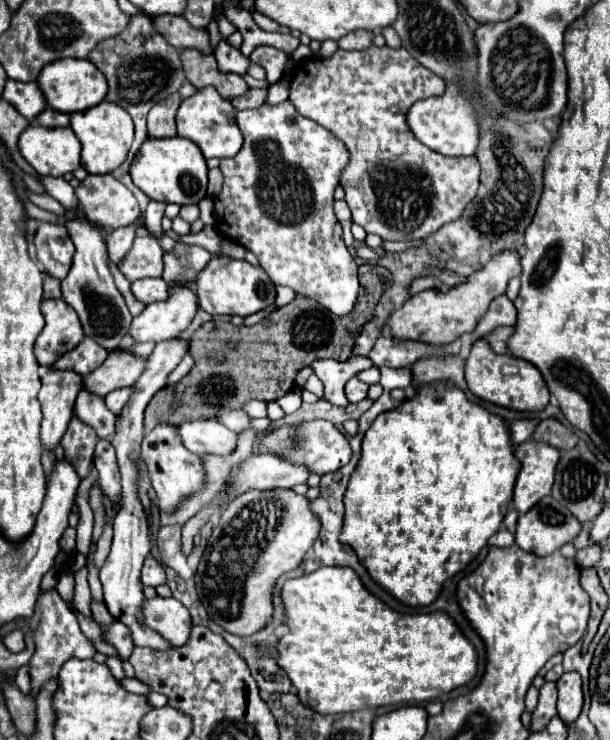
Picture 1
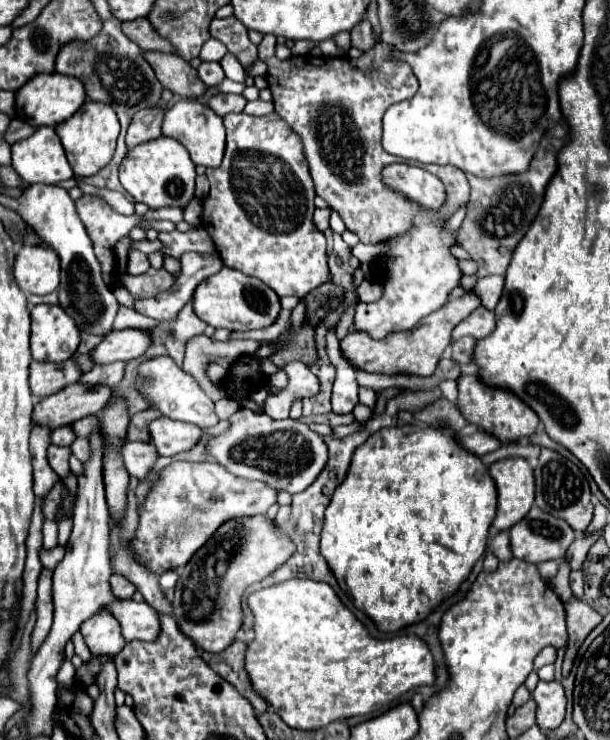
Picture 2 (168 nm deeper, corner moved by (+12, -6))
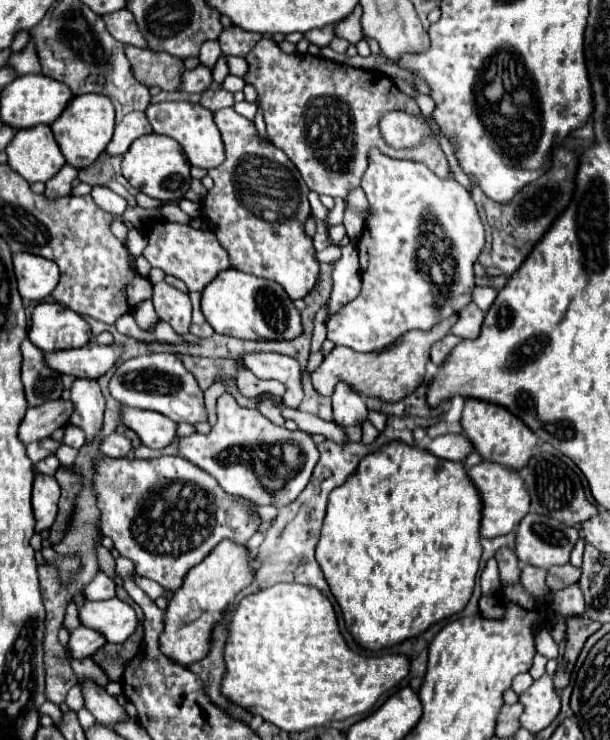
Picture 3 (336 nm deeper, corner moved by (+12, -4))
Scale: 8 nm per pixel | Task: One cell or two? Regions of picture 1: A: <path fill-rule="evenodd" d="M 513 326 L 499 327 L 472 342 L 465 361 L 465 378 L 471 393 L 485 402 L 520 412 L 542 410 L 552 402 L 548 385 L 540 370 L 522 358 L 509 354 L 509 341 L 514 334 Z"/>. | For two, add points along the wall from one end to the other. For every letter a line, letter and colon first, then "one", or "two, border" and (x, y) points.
A: two, border (487, 337), (489, 345), (497, 353), (508, 353)

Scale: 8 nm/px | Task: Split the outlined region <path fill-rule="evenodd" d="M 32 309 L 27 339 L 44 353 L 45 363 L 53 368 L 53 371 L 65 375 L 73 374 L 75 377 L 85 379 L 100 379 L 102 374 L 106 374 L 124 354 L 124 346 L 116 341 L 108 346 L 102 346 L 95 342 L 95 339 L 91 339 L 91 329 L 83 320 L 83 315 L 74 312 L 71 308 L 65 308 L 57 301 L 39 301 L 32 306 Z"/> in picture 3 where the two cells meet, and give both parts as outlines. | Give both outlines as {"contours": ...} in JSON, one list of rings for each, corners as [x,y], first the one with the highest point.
{"contours":[[[[39,301],[32,309],[27,339],[42,353],[82,348],[90,342],[90,326],[71,308],[57,301]]],[[[91,339],[82,348],[44,353],[44,358],[53,371],[85,379],[100,379],[102,374],[106,374],[119,362],[122,354],[124,346],[116,341],[102,346],[95,339]]]]}

